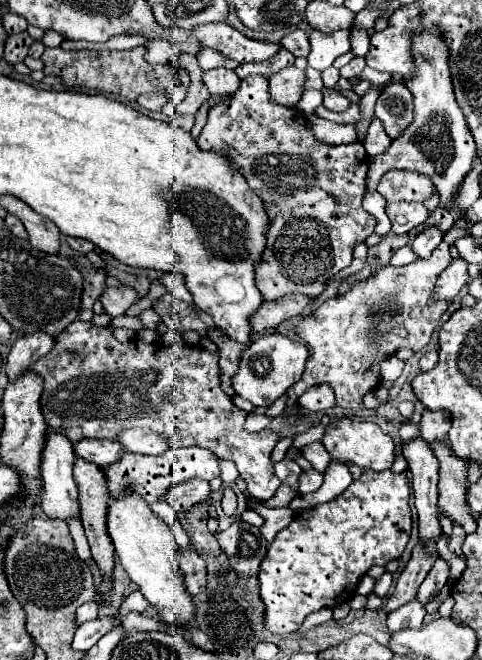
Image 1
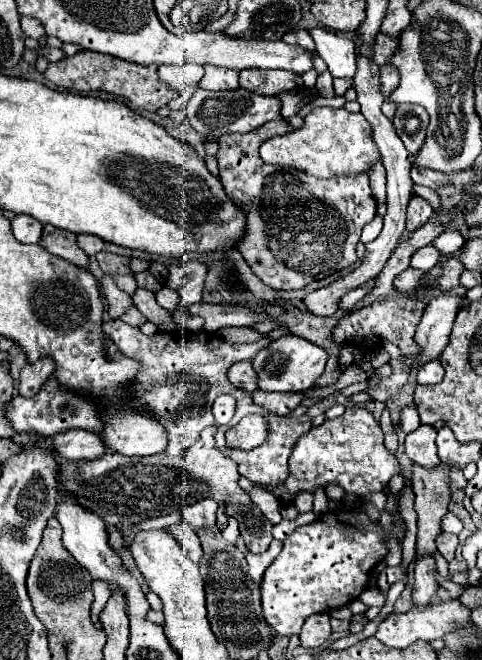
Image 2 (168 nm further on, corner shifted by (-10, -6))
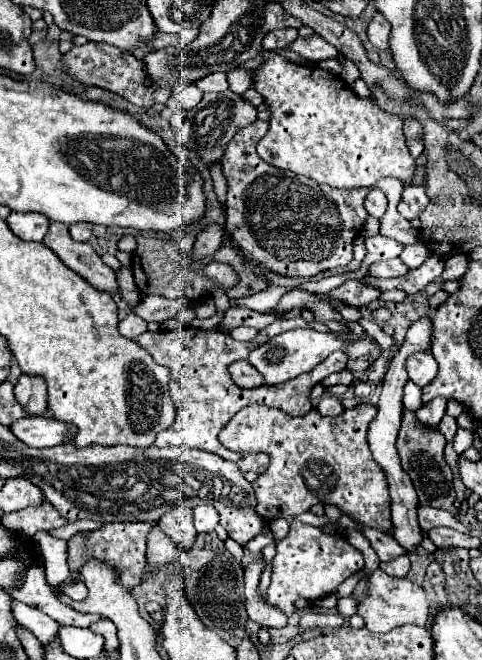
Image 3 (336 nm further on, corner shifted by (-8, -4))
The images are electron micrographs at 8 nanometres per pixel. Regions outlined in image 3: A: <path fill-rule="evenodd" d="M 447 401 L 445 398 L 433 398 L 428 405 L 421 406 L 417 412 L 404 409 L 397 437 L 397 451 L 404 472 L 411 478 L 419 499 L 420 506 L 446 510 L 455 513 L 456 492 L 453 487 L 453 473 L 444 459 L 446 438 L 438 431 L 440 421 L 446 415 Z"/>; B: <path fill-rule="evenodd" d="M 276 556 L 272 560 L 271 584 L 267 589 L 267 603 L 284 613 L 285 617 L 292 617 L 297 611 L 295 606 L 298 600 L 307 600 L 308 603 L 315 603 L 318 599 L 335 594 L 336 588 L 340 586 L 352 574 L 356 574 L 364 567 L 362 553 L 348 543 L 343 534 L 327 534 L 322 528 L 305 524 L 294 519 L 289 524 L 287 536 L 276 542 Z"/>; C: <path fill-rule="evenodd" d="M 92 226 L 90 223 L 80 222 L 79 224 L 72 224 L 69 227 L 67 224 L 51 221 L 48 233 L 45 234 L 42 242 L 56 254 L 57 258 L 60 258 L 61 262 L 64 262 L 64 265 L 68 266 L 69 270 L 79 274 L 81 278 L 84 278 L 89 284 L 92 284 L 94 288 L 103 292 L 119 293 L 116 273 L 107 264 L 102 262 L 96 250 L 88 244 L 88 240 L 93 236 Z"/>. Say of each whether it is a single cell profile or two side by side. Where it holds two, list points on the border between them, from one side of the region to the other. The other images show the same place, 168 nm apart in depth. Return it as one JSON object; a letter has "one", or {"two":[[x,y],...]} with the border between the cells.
{"A":{"two":[[415,412],[415,417],[423,425],[436,429]]},"B":"one","C":{"two":[[69,227],[69,235],[75,241],[87,242]]}}

